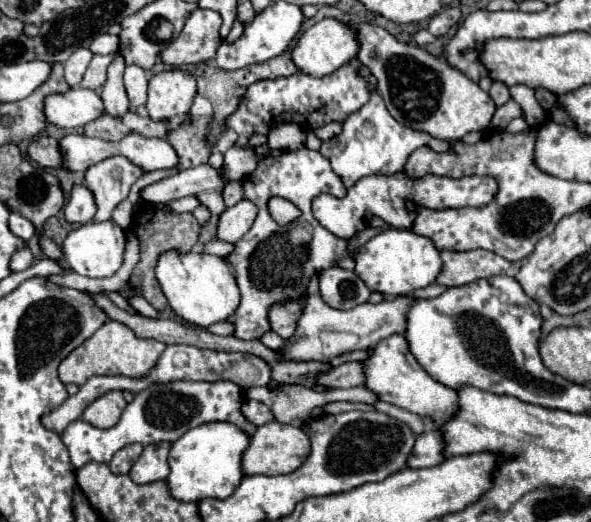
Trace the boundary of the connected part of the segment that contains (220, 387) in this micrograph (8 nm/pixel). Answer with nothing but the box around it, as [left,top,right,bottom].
[61,380,255,468]

